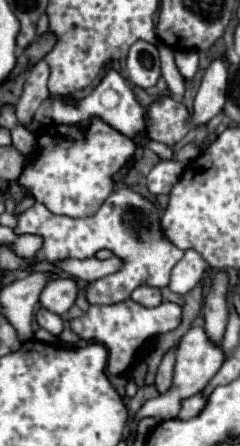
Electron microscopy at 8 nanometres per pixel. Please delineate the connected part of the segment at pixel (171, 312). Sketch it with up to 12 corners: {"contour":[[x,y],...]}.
{"contour":[[133,300],[91,306],[73,332],[109,350],[125,372],[145,340],[171,332],[181,306]]}

